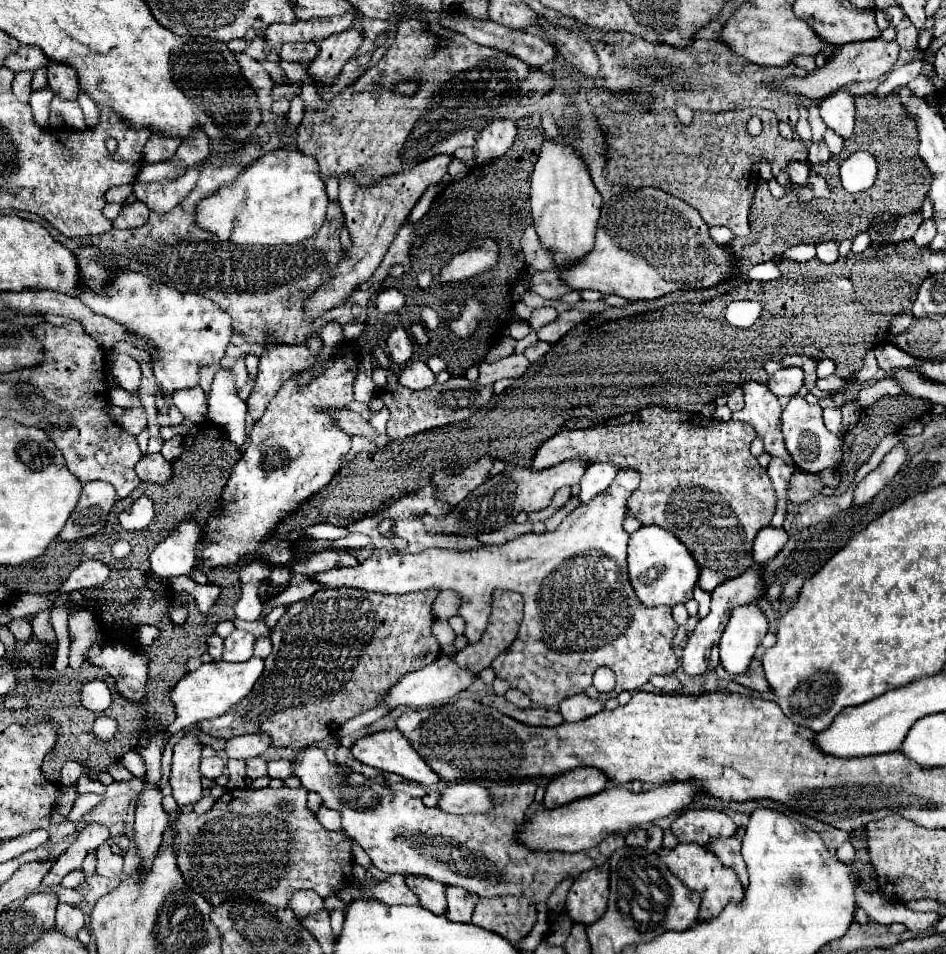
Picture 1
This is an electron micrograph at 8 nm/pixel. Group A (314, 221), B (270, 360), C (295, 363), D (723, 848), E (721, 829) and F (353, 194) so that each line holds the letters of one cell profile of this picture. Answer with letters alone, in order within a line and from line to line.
A
B C
D
E
F

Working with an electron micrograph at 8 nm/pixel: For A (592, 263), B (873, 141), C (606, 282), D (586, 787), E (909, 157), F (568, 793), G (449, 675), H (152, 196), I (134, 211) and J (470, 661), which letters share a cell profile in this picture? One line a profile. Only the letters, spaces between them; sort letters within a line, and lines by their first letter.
A C
B E
D F
G
H
I
J

